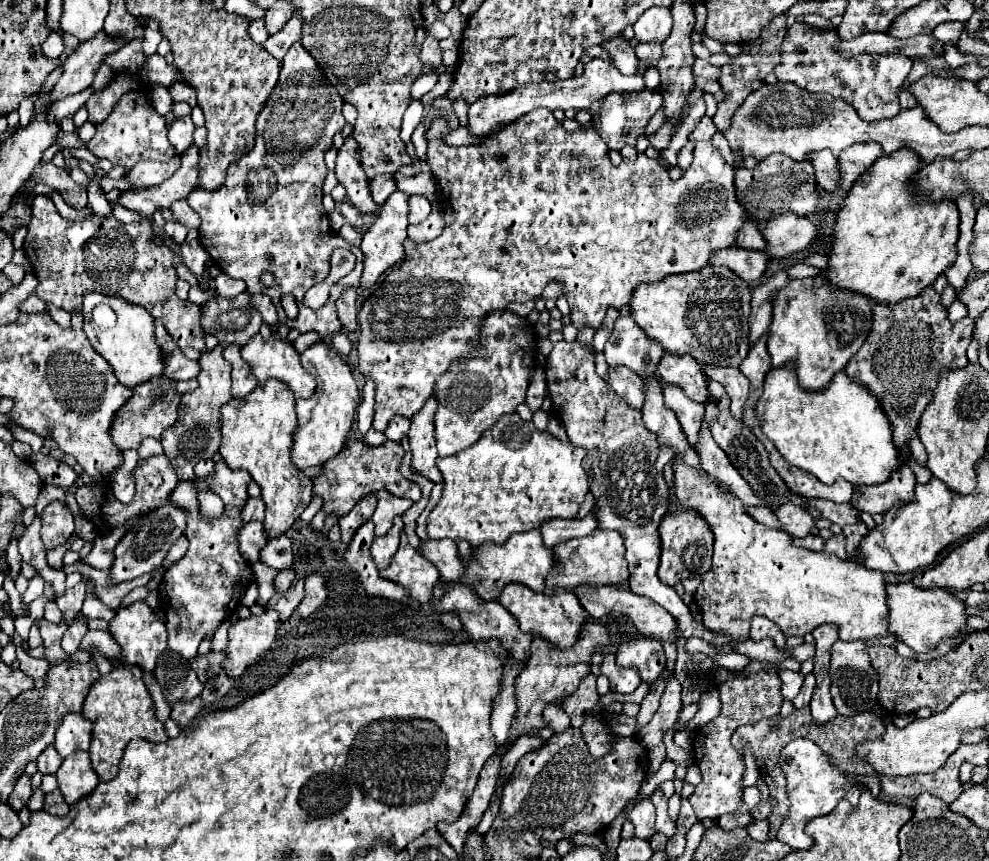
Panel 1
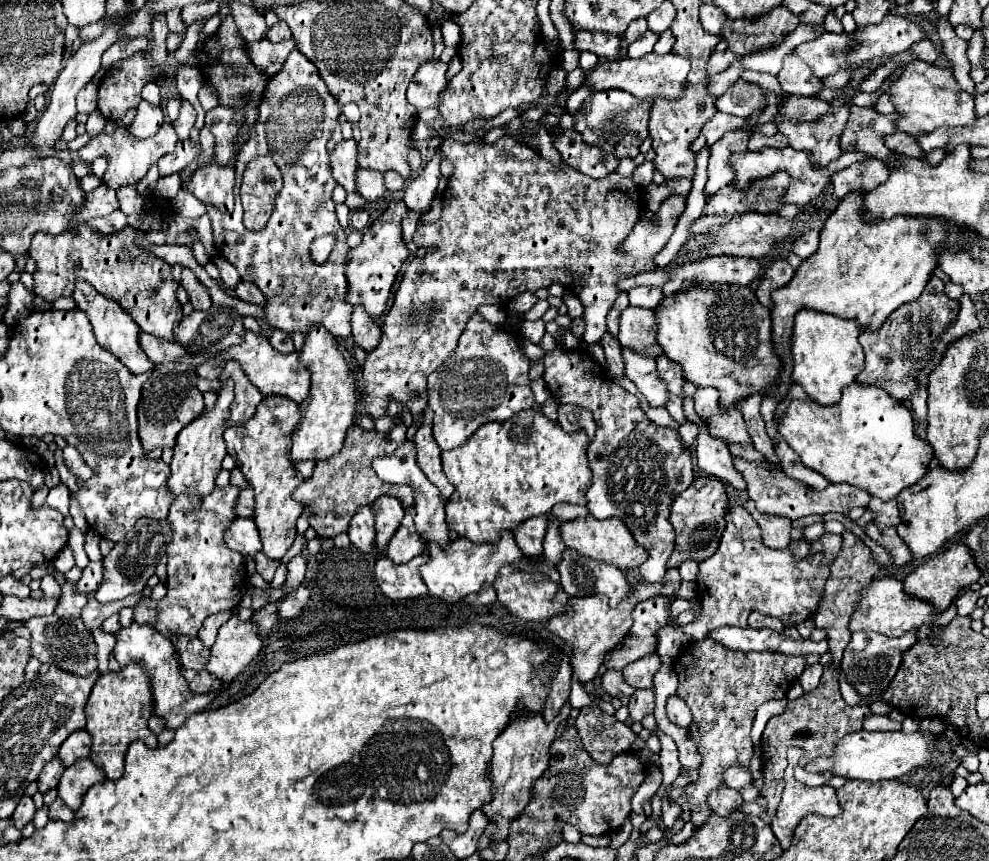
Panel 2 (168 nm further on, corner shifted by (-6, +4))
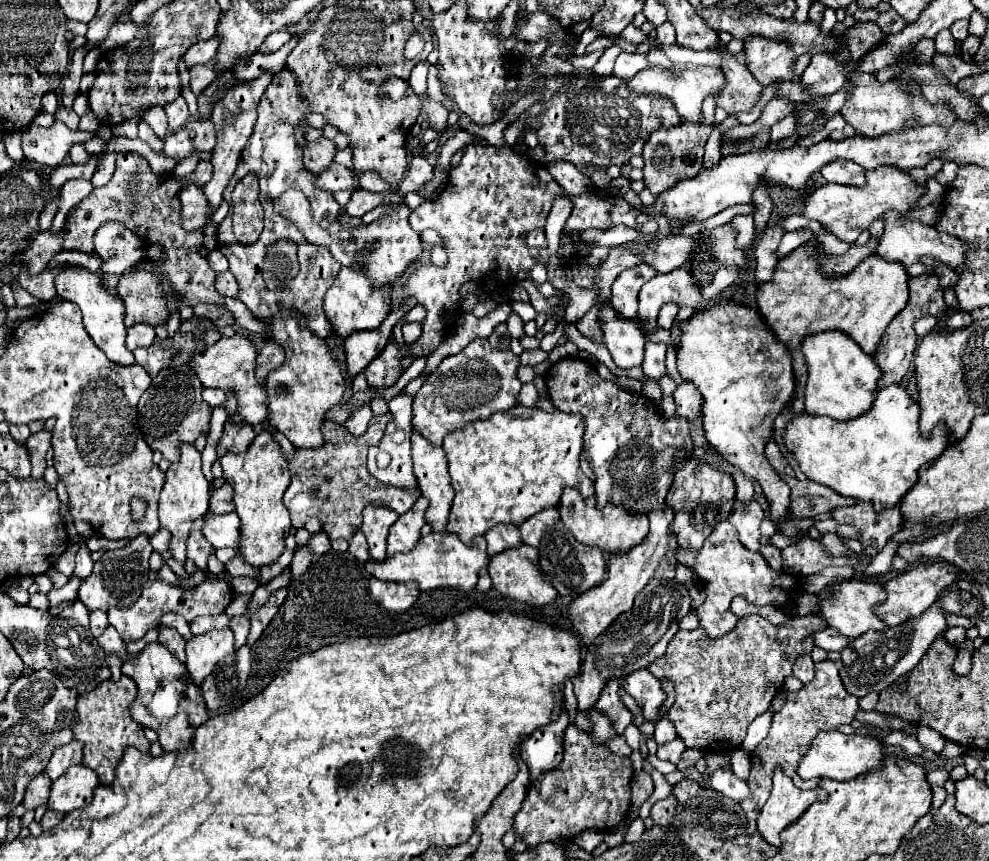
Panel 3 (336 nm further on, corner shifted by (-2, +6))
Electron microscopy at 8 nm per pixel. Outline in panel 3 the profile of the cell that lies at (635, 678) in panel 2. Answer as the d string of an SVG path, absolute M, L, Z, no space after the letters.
M637 669L621 679L621 687L643 707L645 721L655 721L659 705L667 699L661 681L647 669Z

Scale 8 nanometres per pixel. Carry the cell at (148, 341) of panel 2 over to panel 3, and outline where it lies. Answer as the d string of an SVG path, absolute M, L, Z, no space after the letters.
M133 325L127 329L127 349L135 351L139 347L149 347L155 339L155 331L151 325Z

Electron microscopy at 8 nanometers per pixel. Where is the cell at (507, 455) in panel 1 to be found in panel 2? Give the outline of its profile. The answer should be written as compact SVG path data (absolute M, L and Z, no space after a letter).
M535 409L517 413L507 421L495 421L479 427L479 433L459 445L459 449L443 451L443 471L447 479L457 487L445 505L447 525L457 531L459 537L467 537L473 543L499 541L503 529L515 529L529 517L545 515L555 503L587 505L587 489L591 487L591 469L587 465L587 433L565 433L557 421L547 419Z

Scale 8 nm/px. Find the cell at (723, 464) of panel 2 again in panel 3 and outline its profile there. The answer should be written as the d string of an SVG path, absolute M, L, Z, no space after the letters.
M743 473L733 475L733 481L735 481L735 489L737 489L737 495L735 495L737 501L741 501L741 503L749 503L751 497L753 497L753 485L751 485L751 481L745 479Z

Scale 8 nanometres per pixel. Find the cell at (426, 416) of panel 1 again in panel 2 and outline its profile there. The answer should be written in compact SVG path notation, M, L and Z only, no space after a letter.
M425 409L423 423L415 433L417 465L433 481L433 485L437 485L439 495L443 495L443 501L449 501L449 497L455 491L455 485L447 481L447 477L445 477L445 473L441 469L441 449L435 447L431 425L433 425L433 413L431 413L431 409Z

